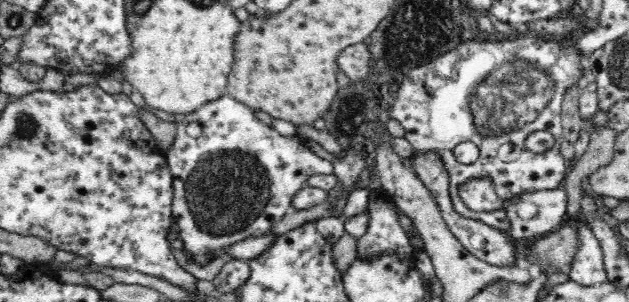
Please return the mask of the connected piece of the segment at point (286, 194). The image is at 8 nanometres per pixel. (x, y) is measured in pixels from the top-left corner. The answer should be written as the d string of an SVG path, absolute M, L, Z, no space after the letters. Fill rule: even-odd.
M224 94L218 100L210 101L208 104L201 106L197 111L191 112L187 115L181 115L178 117L179 123L176 125L176 134L173 138L173 144L169 148L165 149L163 155L169 165L169 171L173 175L173 202L171 216L180 230L178 236L184 243L184 252L193 259L193 261L199 262L201 265L207 264L207 260L210 262L213 258L222 254L222 250L239 242L245 240L247 237L255 237L266 234L266 232L283 216L292 211L292 198L296 195L297 191L300 191L306 184L306 180L309 175L330 175L334 172L333 164L323 159L315 153L312 153L306 144L305 140L299 138L299 136L283 136L280 132L277 132L273 127L265 125L260 119L254 115L254 112L242 104L240 101L234 100L229 94ZM191 122L197 122L201 126L201 134L197 138L192 138L187 134L187 126Z

